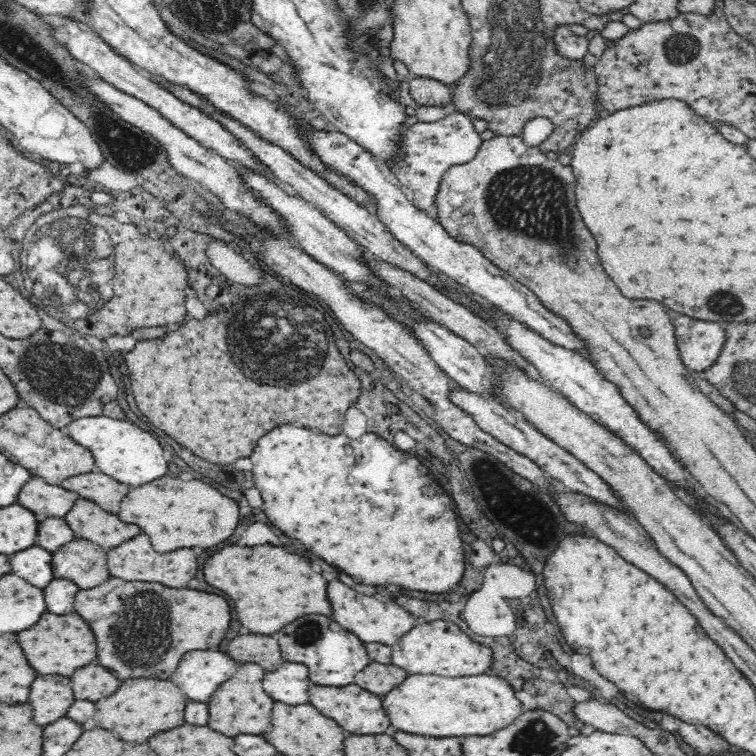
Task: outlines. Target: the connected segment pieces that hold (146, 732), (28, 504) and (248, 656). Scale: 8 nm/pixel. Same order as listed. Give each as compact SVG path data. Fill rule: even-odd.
M152 678L124 680L116 694L96 702L94 722L98 728L118 732L120 740L124 742L142 744L158 732L182 726L184 706L186 706L186 696L182 696L182 690L174 686L170 680L152 680Z
M36 476L22 488L18 504L24 508L30 508L34 514L40 516L54 516L54 518L65 518L74 502L78 500L78 493L68 492L60 486L46 484L44 480L38 480Z
M256 634L236 636L228 644L228 656L238 662L256 662L266 670L274 670L285 661L280 654L276 638Z

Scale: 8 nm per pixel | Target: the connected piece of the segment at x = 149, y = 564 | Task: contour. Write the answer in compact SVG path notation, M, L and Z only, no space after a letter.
M138 534L136 538L111 548L107 551L108 572L116 578L124 580L144 580L144 582L160 582L170 588L186 588L188 582L196 576L198 564L196 554L190 548L180 548L176 552L158 554L154 552L146 534Z

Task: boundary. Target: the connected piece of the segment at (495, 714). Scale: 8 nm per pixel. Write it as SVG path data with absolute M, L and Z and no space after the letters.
M431 674L408 675L397 687L382 696L381 705L390 718L390 724L398 730L444 738L444 736L486 736L500 728L506 728L522 714L522 703L516 697L514 687L499 676L464 676L464 678L442 678Z

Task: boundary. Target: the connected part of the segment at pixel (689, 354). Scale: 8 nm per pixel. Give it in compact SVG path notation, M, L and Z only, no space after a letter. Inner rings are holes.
M684 314L672 316L676 346L683 364L696 374L702 373L718 359L726 335L721 323L694 320Z

